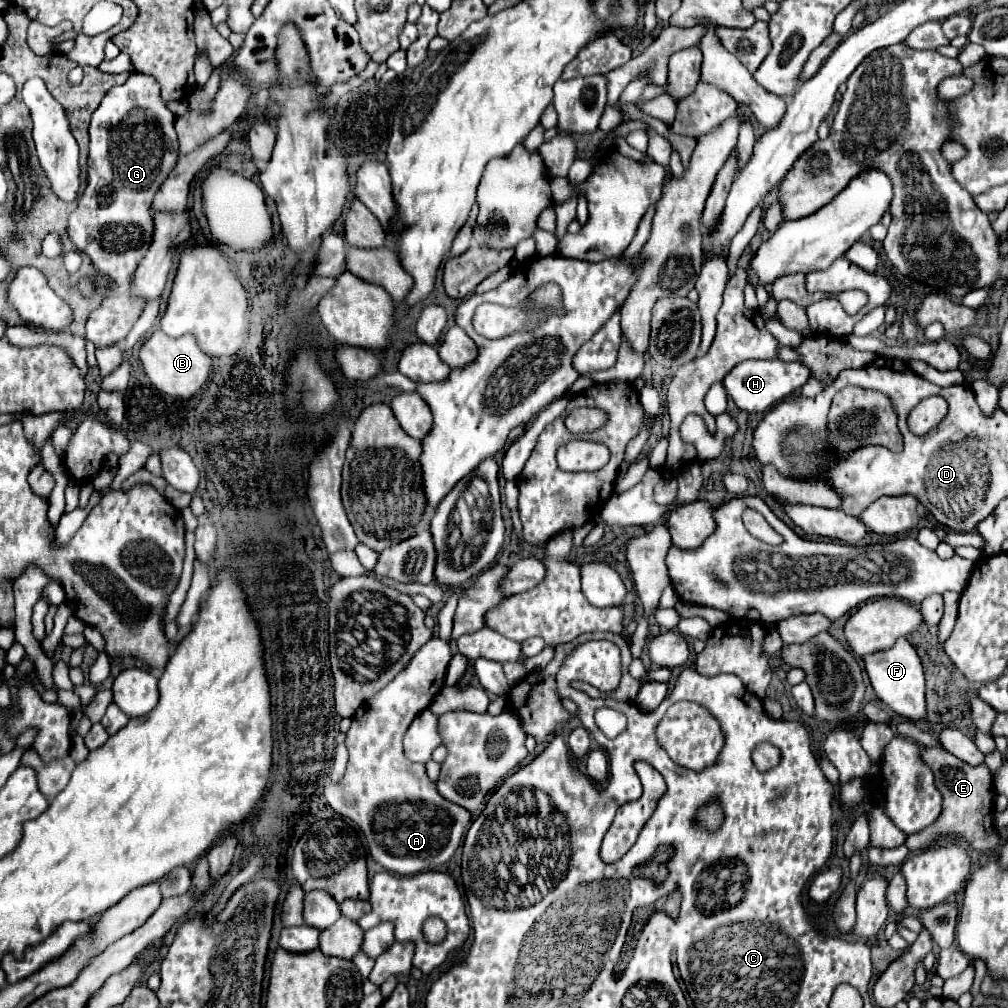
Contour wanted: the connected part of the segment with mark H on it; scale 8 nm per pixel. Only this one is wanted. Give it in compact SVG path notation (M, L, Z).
M751 359L735 365L725 375L723 387L739 409L749 413L761 413L761 411L767 411L773 403L785 399L789 393L795 393L797 389L801 389L809 377L811 377L811 371L801 363L785 363L779 359L769 359L769 361Z

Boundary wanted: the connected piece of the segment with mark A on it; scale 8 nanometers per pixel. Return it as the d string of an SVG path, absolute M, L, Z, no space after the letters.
M431 639L411 659L409 667L405 667L405 671L401 671L401 675L397 675L397 679L393 679L389 687L385 687L385 691L379 691L373 699L369 699L369 703L363 703L357 709L351 721L351 729L347 731L347 739L345 739L345 747L349 751L347 771L339 783L325 787L327 803L339 815L353 819L365 833L369 841L371 857L387 871L395 871L399 875L415 875L415 873L429 871L429 869L435 869L437 865L447 863L457 851L463 831L467 823L471 821L471 813L465 807L451 803L439 795L435 783L425 773L425 765L413 763L403 755L403 735L409 729L411 721L421 711L425 711L435 699L435 695L441 691L451 657L453 653L451 653L449 643L441 639Z

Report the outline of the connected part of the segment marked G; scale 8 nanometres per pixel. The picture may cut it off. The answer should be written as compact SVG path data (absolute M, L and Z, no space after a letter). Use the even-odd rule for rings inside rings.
M133 73L123 85L113 87L95 109L89 135L89 181L83 197L79 199L77 209L69 217L69 237L77 245L77 249L91 257L93 265L109 273L111 279L117 279L117 287L105 297L101 307L93 311L86 322L86 339L96 348L105 348L125 340L135 321L141 317L145 309L145 299L135 297L131 293L133 273L137 271L141 259L145 257L151 241L153 241L153 217L151 217L151 201L169 173L175 169L179 159L179 143L175 133L175 115L169 111L167 103L161 99L159 83L153 77Z

